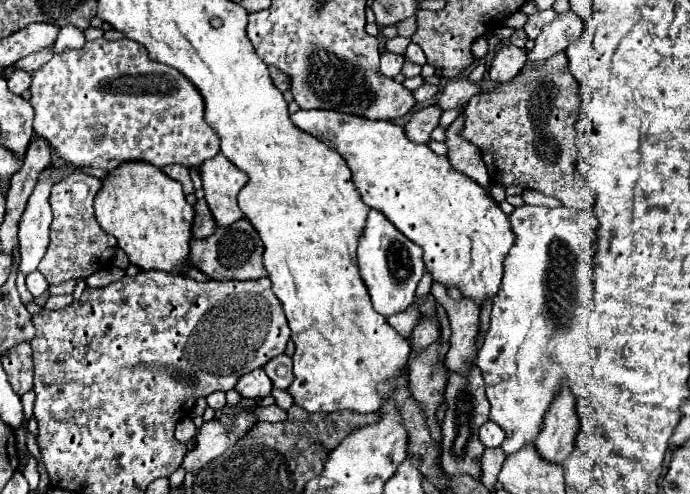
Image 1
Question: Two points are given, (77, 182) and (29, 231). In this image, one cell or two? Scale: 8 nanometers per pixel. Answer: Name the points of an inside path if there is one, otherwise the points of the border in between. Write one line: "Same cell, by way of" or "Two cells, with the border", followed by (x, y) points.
Two cells, with the border (37, 270), (49, 245), (49, 230), (53, 219), (53, 211), (49, 202), (52, 187), (62, 179), (65, 179), (70, 173), (73, 173), (74, 170)

